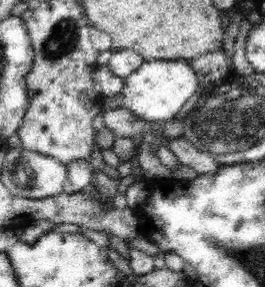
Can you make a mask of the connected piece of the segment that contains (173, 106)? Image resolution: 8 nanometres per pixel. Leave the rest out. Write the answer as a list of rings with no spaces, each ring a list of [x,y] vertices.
[[[157,60],[143,62],[134,72],[131,72],[123,83],[123,109],[131,110],[131,115],[145,122],[166,122],[172,120],[187,100],[197,91],[202,89],[199,77],[193,66],[187,60],[173,61]]]

